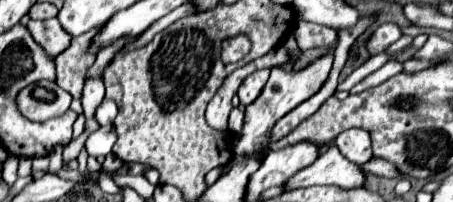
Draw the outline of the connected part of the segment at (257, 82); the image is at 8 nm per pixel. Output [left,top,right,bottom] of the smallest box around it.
[238,68,270,106]

